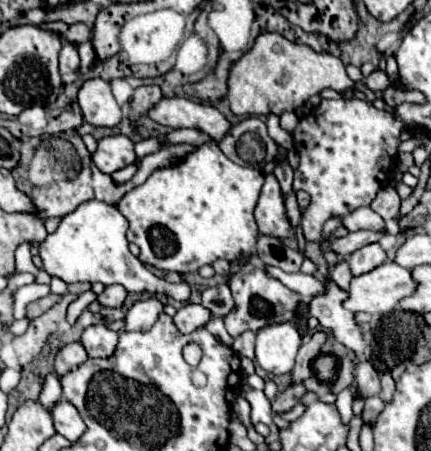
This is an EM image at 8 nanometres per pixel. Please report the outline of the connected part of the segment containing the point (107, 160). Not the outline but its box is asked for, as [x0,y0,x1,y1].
[92,135,136,175]

